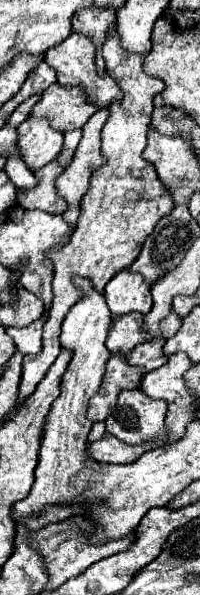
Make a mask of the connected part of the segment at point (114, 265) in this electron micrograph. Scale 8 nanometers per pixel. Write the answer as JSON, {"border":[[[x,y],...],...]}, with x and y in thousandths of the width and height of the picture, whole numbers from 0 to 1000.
{"border":[[[565,45],[545,69],[515,79],[515,96],[535,103],[535,119],[565,136],[605,146],[615,166],[565,173],[555,197],[535,200],[505,224],[505,257],[525,264],[525,277],[505,277],[465,297],[435,324],[405,334],[405,361],[385,371],[385,385],[355,395],[345,408],[305,418],[245,422],[245,432],[275,445],[265,466],[265,509],[235,526],[235,543],[215,550],[215,590],[195,597],[115,600],[115,634],[95,647],[95,677],[135,671],[185,644],[225,634],[245,617],[275,610],[295,597],[295,563],[305,539],[335,523],[405,503],[405,489],[375,486],[355,466],[405,462],[465,472],[475,486],[515,492],[525,479],[615,452],[635,452],[695,429],[725,398],[755,395],[785,371],[835,365],[865,355],[865,341],[825,341],[835,328],[815,308],[785,301],[775,281],[715,267],[715,250],[735,237],[735,224],[755,217],[755,190],[765,166],[815,153],[805,136],[735,129],[715,123],[715,92],[635,89],[595,79],[585,52]]]}

